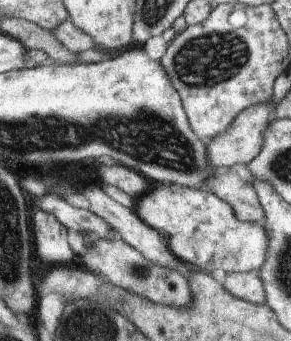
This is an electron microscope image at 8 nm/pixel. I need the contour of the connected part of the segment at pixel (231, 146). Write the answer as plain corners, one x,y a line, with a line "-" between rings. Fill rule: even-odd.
271,99
265,105
260,104
243,109
241,112
239,112
239,114
236,114
233,117
232,122
229,123
229,126
226,128
225,131
220,132
220,135
209,139
206,143
204,141
201,141
204,144
205,150
207,150
208,162
215,169
219,170
230,168
232,164
246,165
260,151
260,146
262,145
262,132
270,122
270,117
268,115
268,108
270,106
275,108
275,106
271,104

